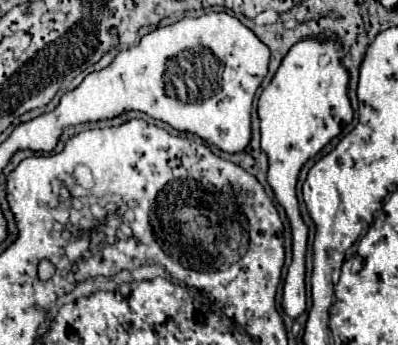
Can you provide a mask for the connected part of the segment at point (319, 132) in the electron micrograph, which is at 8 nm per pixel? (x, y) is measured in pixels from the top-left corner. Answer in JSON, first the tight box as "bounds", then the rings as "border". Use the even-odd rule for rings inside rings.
{"bounds":[259,33,353,319],"border":[[[325,33],[323,37],[305,37],[297,41],[289,53],[283,57],[277,73],[273,75],[271,83],[265,87],[261,95],[261,105],[259,105],[259,115],[261,115],[261,149],[269,157],[269,173],[267,181],[277,197],[277,201],[285,207],[287,219],[291,223],[291,233],[293,233],[293,261],[287,269],[287,277],[283,283],[283,301],[281,307],[283,311],[295,319],[305,311],[305,251],[307,251],[307,225],[301,219],[299,213],[299,203],[295,195],[295,185],[301,167],[305,165],[307,159],[317,155],[333,137],[341,133],[341,129],[351,123],[353,119],[353,109],[347,97],[347,85],[349,85],[349,71],[343,63],[345,57],[345,47],[339,43],[339,35],[329,35]]]}

